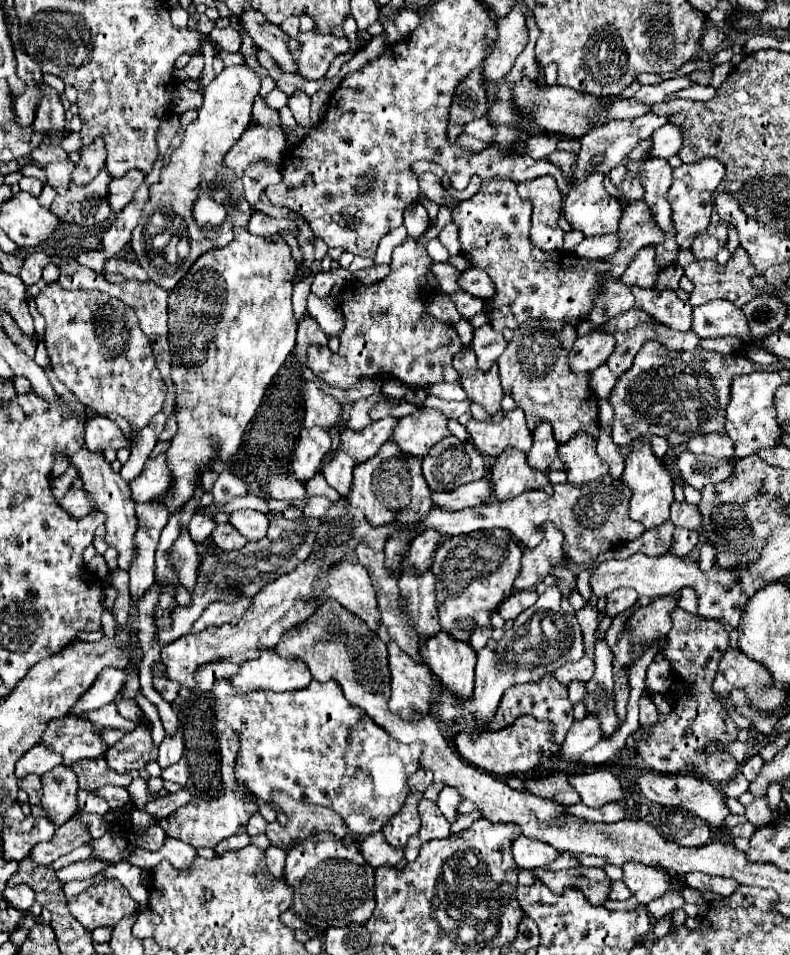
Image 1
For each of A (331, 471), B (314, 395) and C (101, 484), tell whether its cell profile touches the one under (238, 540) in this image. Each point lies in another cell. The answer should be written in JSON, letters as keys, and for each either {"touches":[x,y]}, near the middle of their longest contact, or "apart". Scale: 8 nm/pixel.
{"A":"apart","B":"apart","C":"apart"}

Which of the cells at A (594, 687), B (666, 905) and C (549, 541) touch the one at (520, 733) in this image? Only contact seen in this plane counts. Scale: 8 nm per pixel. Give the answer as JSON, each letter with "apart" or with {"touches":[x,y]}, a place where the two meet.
{"A":"apart","B":"apart","C":"apart"}

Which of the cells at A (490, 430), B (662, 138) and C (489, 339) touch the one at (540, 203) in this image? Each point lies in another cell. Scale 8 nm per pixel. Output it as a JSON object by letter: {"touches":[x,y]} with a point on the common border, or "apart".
{"A":"apart","B":"apart","C":"apart"}

